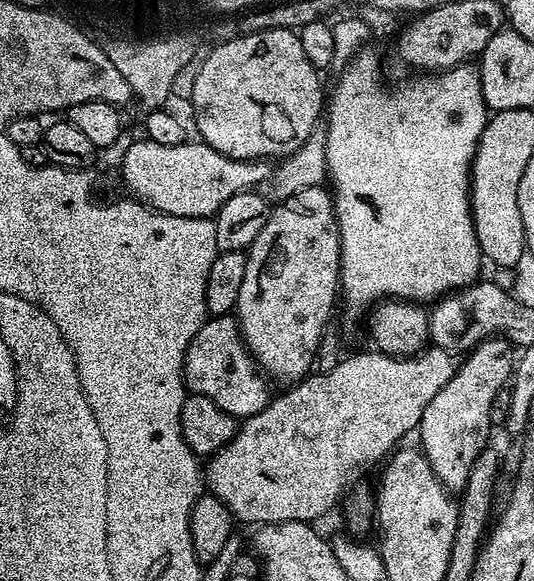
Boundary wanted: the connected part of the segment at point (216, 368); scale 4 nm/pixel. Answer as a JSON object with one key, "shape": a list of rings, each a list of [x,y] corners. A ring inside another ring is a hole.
{"shape":[[[231,314],[208,317],[197,336],[193,336],[185,352],[183,380],[190,393],[213,400],[217,408],[225,408],[225,412],[229,412],[237,420],[261,412],[273,397],[273,390],[267,387],[268,379],[243,342],[238,317]]]}

